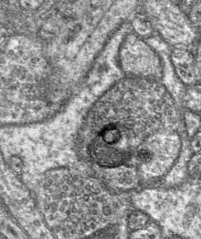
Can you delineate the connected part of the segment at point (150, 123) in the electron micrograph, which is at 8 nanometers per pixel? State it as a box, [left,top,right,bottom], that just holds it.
[77,76,181,193]

